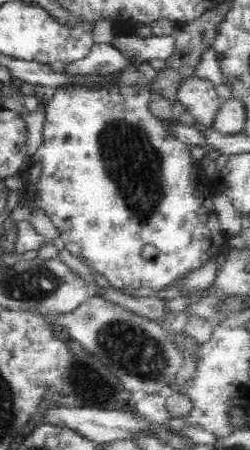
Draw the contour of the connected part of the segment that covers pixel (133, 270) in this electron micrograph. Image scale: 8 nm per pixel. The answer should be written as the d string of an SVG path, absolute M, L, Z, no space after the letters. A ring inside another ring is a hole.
M124 85L109 87L103 91L90 91L85 88L54 88L48 91L46 105L46 119L43 126L43 135L41 135L41 145L37 147L33 155L33 165L29 171L28 185L33 189L34 203L37 209L41 210L61 232L61 239L64 247L74 255L81 255L93 262L99 274L107 283L119 289L139 289L148 287L149 289L159 290L165 285L173 282L179 275L189 274L198 269L209 259L210 255L215 253L215 242L217 242L217 251L221 251L227 242L225 232L222 232L218 223L218 216L212 206L211 195L205 187L203 177L199 175L199 167L193 165L193 158L190 155L189 147L178 142L173 133L159 121L149 109L151 97L154 93L149 86L145 85ZM151 243L156 248L156 254L151 259L142 258L141 248Z

